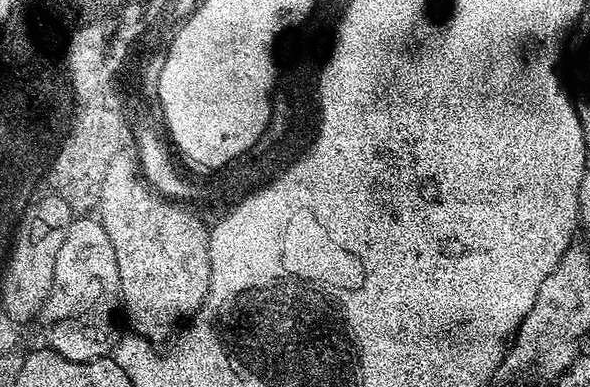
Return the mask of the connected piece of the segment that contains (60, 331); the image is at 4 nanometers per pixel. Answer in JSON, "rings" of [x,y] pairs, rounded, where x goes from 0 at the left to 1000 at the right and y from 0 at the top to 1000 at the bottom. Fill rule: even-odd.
{"rings":[[[166,563],[156,566],[156,571],[146,571],[141,576],[131,576],[129,587],[124,587],[124,602],[117,615],[117,625],[110,628],[110,638],[105,638],[102,656],[97,667],[97,687],[92,695],[93,726],[102,734],[102,747],[85,760],[80,780],[75,786],[73,809],[75,817],[81,817],[92,832],[86,840],[86,886],[85,899],[100,910],[107,922],[114,922],[120,933],[134,933],[136,938],[146,938],[151,930],[180,925],[192,904],[203,873],[205,855],[198,850],[198,835],[195,829],[195,809],[203,801],[205,793],[205,716],[200,695],[200,667],[195,659],[195,643],[188,618],[181,610],[181,597],[173,584]]]}

